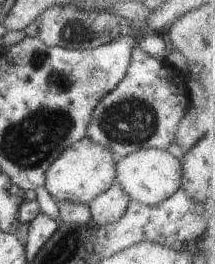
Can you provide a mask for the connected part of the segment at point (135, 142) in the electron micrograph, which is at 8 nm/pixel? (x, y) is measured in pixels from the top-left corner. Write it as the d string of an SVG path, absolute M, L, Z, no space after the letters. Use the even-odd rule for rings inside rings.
M136 44L125 78L95 106L88 137L110 148L117 158L140 148L175 149L179 121L191 106L185 77L184 71L149 56Z

